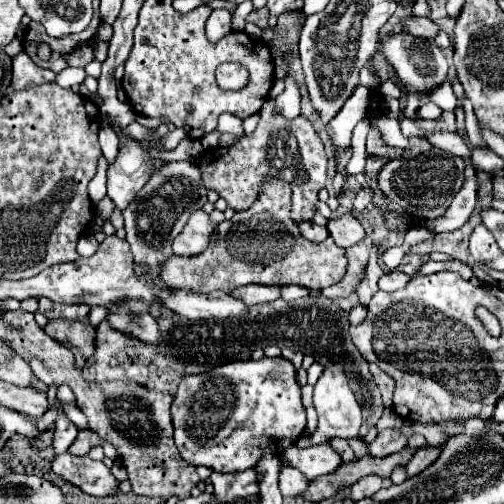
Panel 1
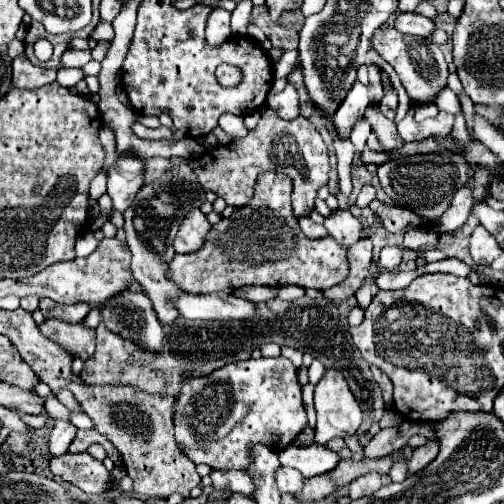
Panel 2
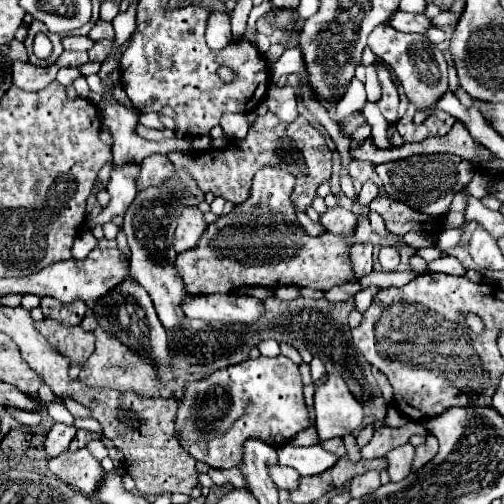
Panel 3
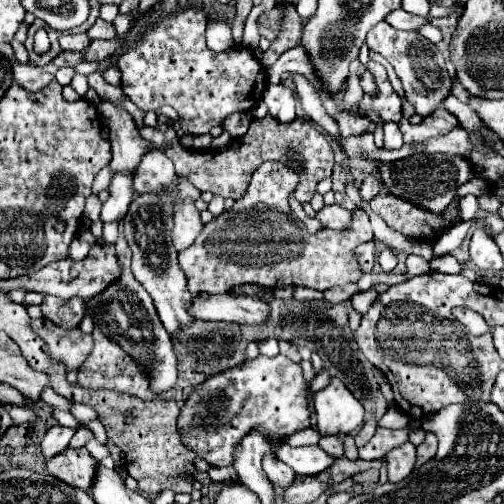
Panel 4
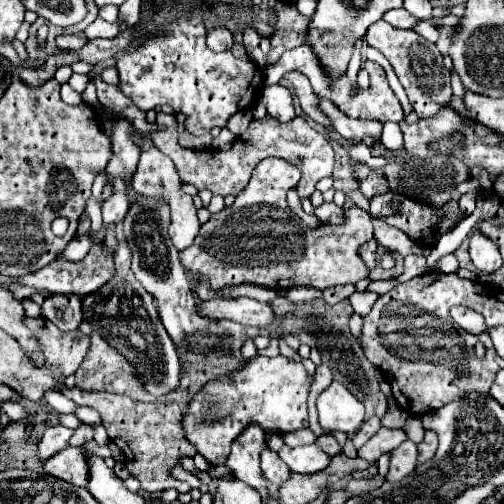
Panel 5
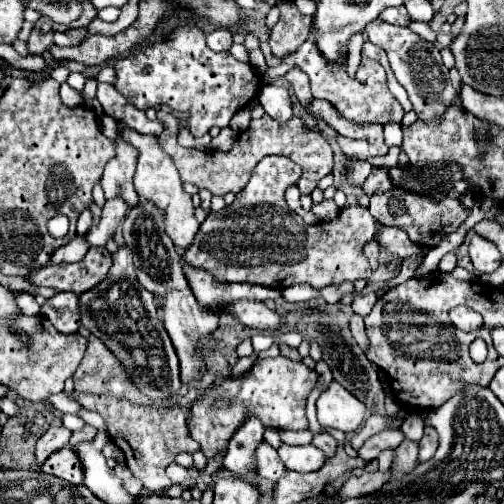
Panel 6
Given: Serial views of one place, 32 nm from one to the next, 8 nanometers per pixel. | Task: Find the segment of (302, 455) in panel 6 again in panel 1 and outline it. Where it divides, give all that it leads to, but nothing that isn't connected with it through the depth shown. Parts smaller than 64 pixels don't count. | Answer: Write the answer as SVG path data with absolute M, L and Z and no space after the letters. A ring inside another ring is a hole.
M318 444L310 448L290 446L280 454L280 460L290 464L292 468L298 468L308 480L334 472L342 462L340 454L334 452L328 444Z

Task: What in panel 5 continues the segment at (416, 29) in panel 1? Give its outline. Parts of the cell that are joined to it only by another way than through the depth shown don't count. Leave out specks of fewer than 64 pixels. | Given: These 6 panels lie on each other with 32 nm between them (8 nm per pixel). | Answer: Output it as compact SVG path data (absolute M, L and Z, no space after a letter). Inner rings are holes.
M404 8L388 10L388 12L384 12L382 18L384 18L388 24L396 26L396 28L412 28L412 26L418 22L418 18L412 18Z

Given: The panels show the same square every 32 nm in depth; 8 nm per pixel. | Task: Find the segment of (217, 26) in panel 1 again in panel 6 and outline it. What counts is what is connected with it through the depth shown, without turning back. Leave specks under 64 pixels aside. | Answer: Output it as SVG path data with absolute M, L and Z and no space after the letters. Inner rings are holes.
M218 28L218 30L210 32L206 38L208 38L208 46L210 46L214 52L230 50L230 46L232 46L232 32L228 32L228 30L224 30L224 28Z

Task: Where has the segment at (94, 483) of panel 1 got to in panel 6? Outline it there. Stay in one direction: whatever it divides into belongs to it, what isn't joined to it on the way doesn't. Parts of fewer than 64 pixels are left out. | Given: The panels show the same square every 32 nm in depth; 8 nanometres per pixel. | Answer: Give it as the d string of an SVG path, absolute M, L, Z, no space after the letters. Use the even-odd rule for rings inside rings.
M70 446L60 448L58 452L54 452L52 456L48 456L48 460L40 466L40 470L44 474L52 474L58 476L74 486L82 484L82 472L80 472L80 460L76 460L76 454L72 452Z

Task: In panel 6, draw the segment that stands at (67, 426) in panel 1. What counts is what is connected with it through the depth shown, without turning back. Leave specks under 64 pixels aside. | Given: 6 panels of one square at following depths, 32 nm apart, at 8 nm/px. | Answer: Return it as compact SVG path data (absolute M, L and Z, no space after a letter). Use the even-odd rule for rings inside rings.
M64 426L48 428L48 430L38 438L38 442L36 442L36 462L38 462L38 466L44 464L44 460L46 460L52 452L64 448L64 446L68 444L68 440L70 440L70 434L72 434L72 432L66 430Z

